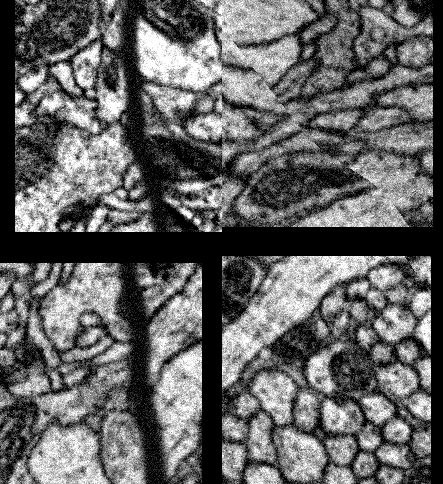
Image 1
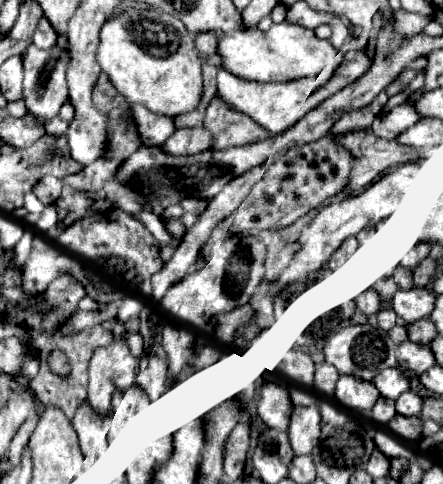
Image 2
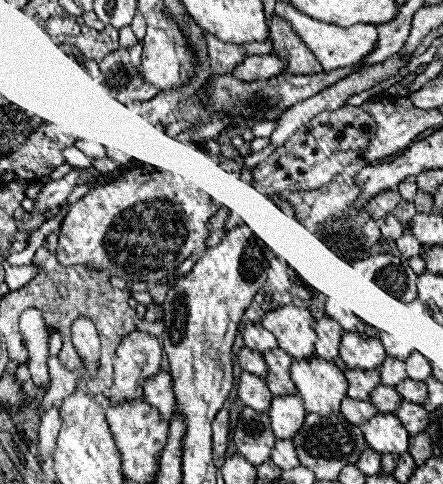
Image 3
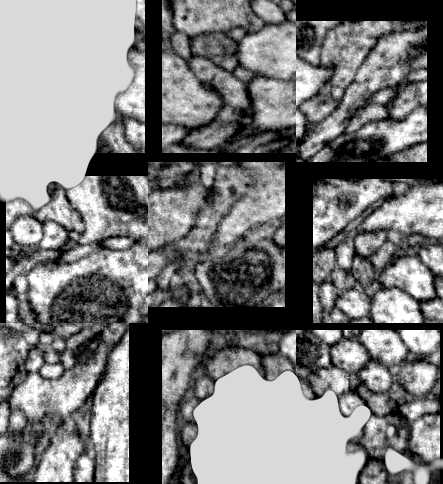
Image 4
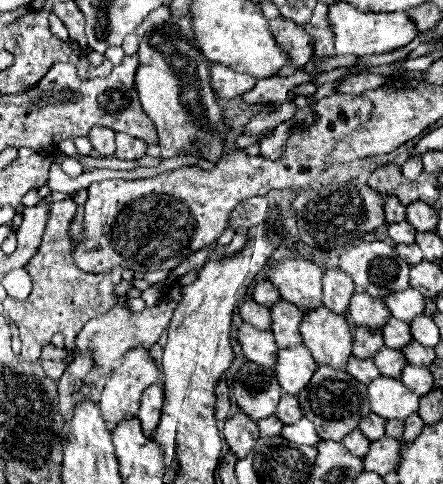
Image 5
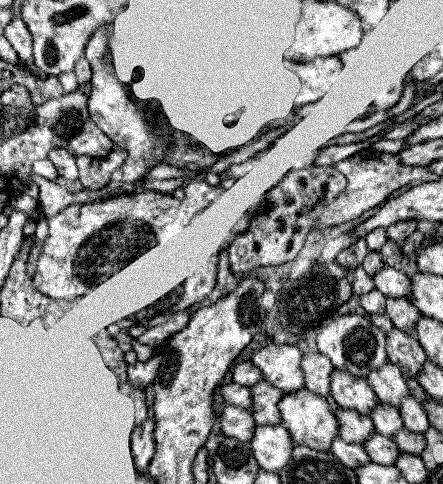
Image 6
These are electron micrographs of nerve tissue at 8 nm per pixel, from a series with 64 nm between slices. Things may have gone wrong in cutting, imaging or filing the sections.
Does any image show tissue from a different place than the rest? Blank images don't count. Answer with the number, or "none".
none

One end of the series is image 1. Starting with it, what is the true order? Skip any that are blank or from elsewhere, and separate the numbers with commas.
1, 2, 3, 6, 5, 4

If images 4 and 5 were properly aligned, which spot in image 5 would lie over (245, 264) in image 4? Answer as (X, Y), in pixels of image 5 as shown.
(336, 198)

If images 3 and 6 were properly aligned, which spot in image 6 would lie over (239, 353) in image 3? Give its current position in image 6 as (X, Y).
(231, 389)

